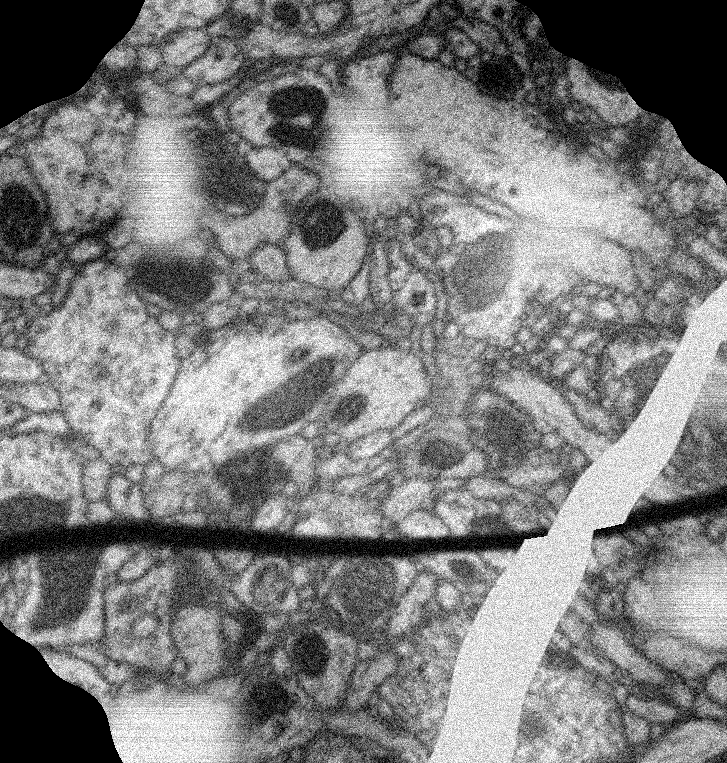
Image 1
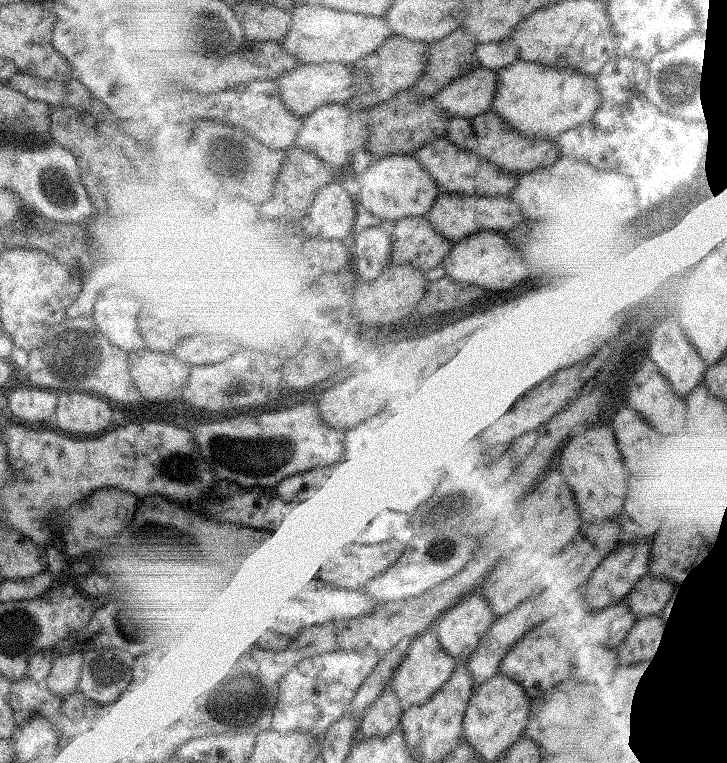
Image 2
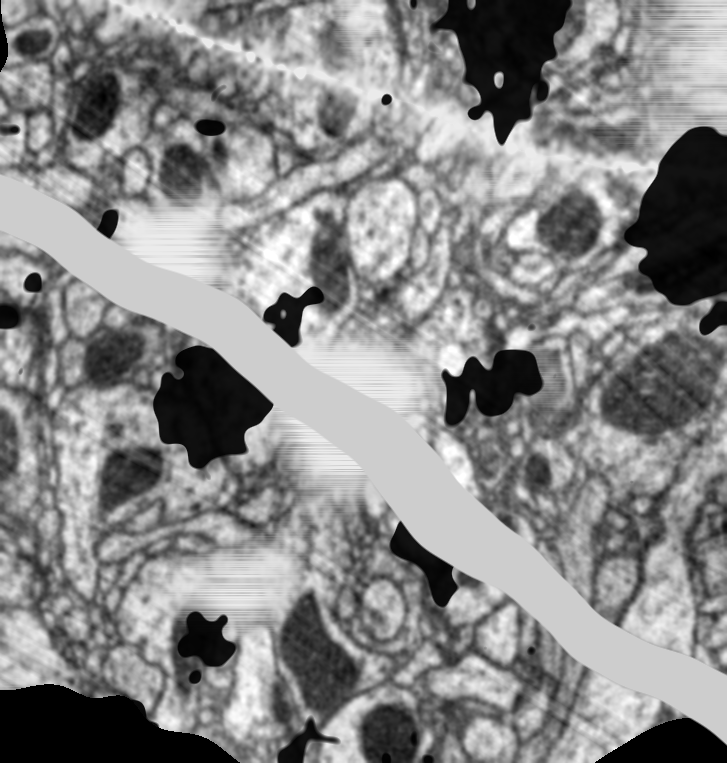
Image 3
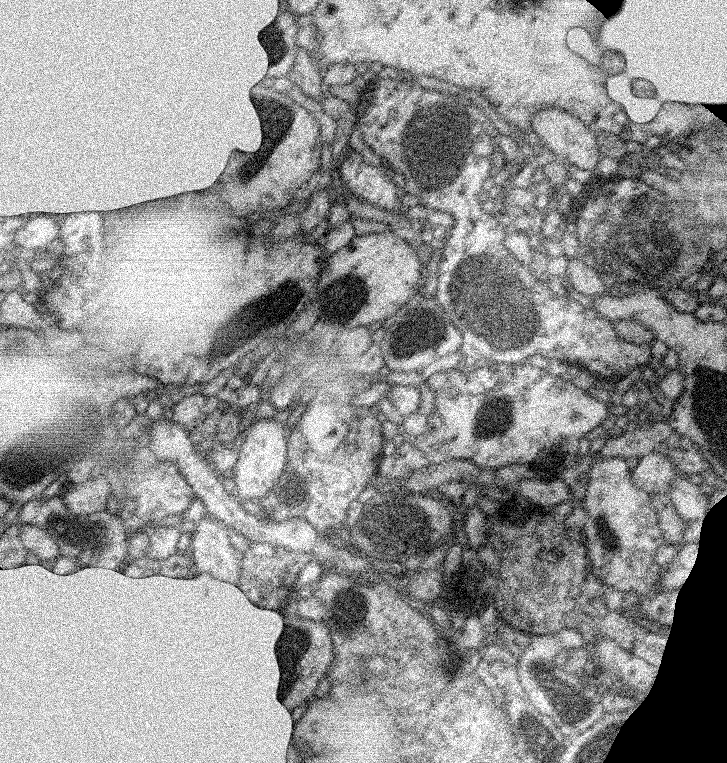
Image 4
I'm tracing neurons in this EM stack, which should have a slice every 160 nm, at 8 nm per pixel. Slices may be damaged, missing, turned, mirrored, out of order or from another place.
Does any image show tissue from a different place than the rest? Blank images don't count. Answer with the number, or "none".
2

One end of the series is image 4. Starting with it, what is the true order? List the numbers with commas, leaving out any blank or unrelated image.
4, 1, 3

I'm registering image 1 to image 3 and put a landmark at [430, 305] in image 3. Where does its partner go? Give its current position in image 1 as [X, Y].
[349, 483]

